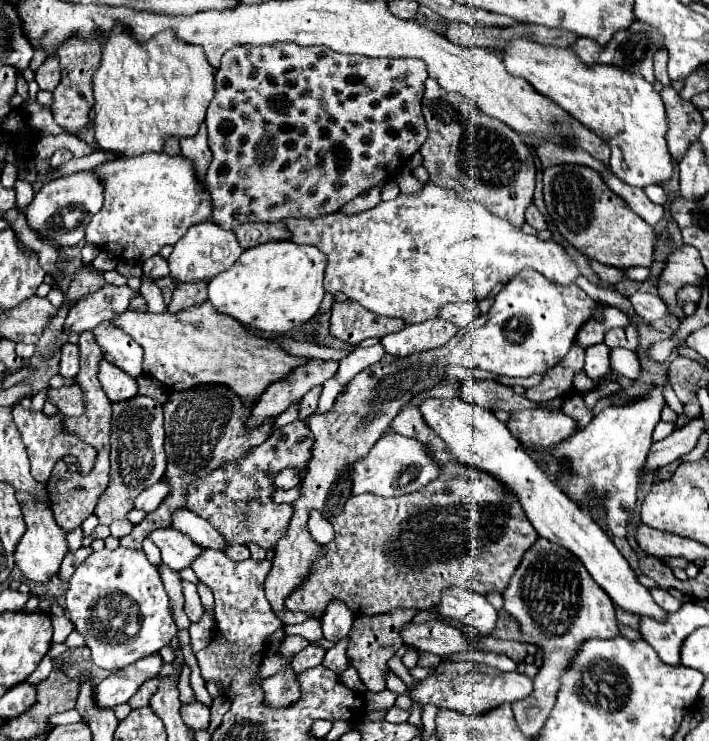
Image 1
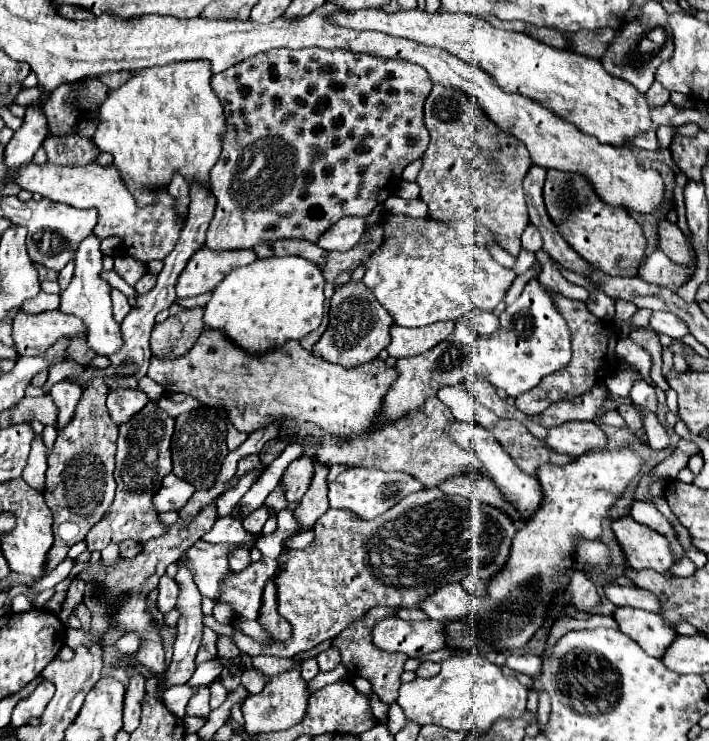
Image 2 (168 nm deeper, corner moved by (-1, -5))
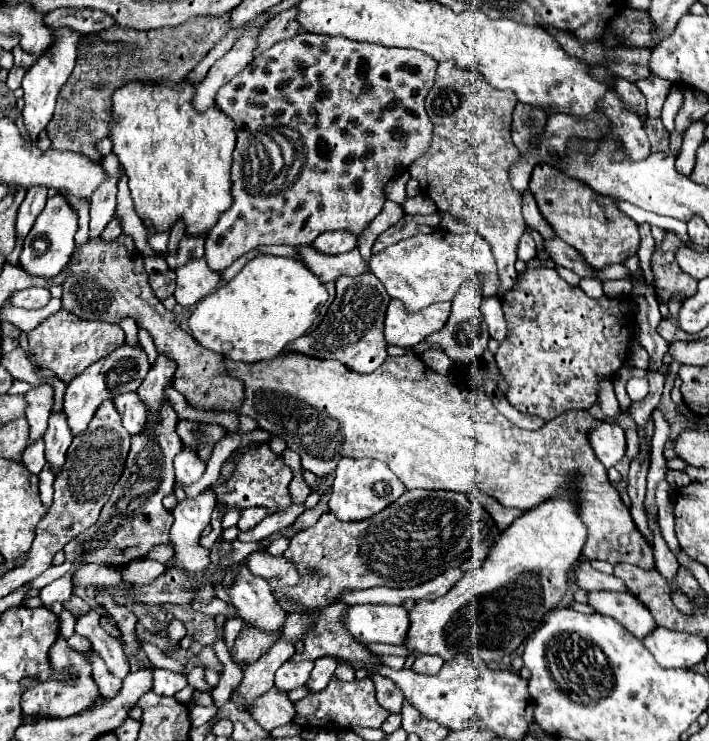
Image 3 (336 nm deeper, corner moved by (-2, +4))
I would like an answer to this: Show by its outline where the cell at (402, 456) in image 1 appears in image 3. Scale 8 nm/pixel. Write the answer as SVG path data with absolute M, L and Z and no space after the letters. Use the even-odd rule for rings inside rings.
M342 458L336 466L334 478L336 480L332 486L332 496L328 500L328 508L338 520L346 522L358 522L370 518L372 514L378 514L380 510L396 502L406 492L404 484L396 478L396 474L392 474L392 470L384 462L372 458L360 458L360 460Z

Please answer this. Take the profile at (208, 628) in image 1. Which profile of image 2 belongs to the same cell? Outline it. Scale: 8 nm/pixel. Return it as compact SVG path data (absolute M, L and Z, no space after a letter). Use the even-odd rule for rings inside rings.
M187 684L170 687L163 697L167 709L178 718L183 718L185 708L195 687Z

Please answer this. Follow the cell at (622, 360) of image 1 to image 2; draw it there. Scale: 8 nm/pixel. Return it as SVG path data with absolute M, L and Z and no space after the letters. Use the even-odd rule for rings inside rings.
M637 381L637 383L633 385L629 397L631 397L633 403L643 405L643 407L647 407L649 411L655 413L655 409L657 409L657 397L655 397L655 389L653 389L647 381Z

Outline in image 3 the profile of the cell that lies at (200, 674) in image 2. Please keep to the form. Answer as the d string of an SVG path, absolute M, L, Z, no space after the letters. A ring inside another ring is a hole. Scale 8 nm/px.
M156 668L156 670L154 670L154 690L156 690L156 694L174 696L174 694L180 692L184 686L188 686L184 674L176 674L176 672L162 670L162 668Z

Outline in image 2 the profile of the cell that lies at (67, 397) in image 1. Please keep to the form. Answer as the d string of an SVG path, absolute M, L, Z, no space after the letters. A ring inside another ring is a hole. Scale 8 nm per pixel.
M49 395L31 399L31 397L23 397L13 415L11 415L11 423L25 423L29 419L37 419L43 425L55 425L55 403Z

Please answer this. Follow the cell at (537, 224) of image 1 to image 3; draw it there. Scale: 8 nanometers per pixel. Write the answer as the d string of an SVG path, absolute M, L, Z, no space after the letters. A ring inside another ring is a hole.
M524 232L522 238L520 238L520 244L518 244L518 258L524 260L524 262L528 262L534 256L536 256L536 244L534 244L532 236L528 232Z

